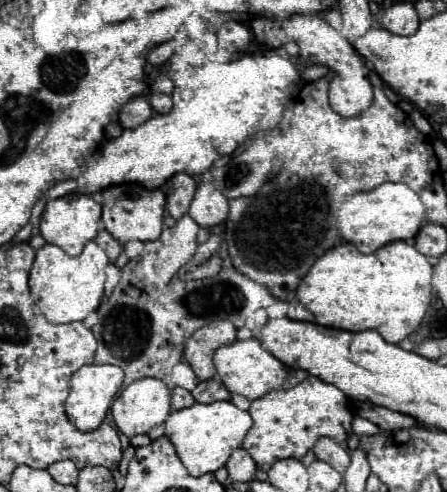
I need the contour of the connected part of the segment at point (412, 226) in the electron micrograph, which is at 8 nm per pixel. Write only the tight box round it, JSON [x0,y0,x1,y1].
[337,183,425,253]

